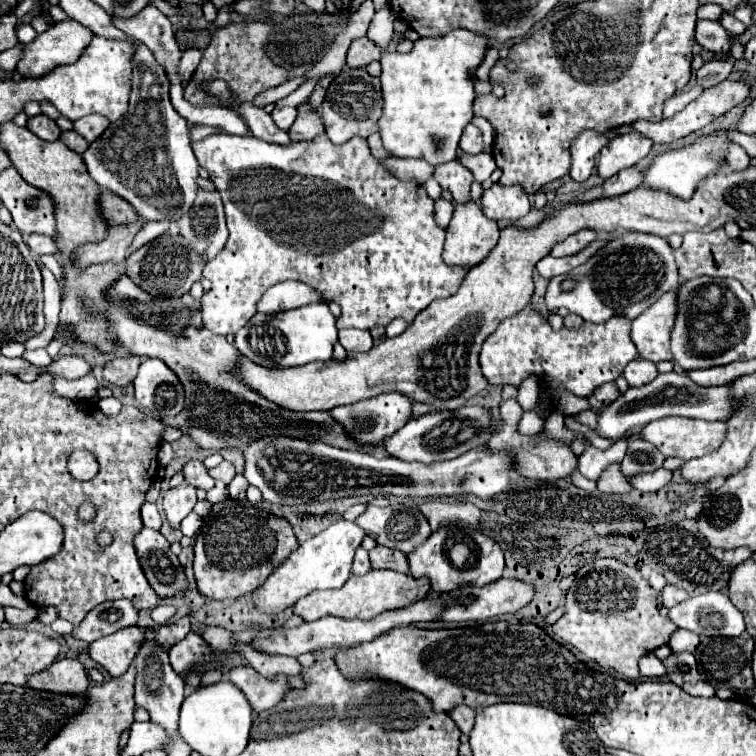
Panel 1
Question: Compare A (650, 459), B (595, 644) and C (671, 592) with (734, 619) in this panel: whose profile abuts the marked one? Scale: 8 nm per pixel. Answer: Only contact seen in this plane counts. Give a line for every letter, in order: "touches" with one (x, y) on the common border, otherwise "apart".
A: apart
B: touches (672, 621)
C: touches (678, 603)

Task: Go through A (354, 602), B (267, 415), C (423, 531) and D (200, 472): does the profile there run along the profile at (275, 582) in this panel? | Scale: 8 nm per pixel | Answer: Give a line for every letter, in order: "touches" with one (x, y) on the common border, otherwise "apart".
A: touches (322, 589)
B: apart
C: touches (360, 527)
D: apart

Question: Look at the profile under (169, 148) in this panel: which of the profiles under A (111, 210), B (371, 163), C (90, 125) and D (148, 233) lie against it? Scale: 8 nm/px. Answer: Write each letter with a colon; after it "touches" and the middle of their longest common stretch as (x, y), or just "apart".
A: touches (123, 199)
B: touches (194, 154)
C: touches (102, 134)
D: touches (159, 220)

